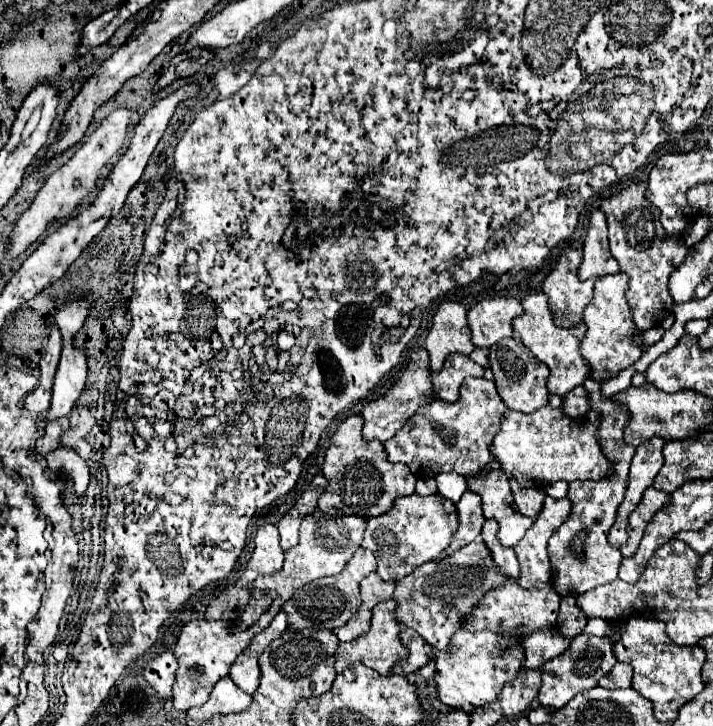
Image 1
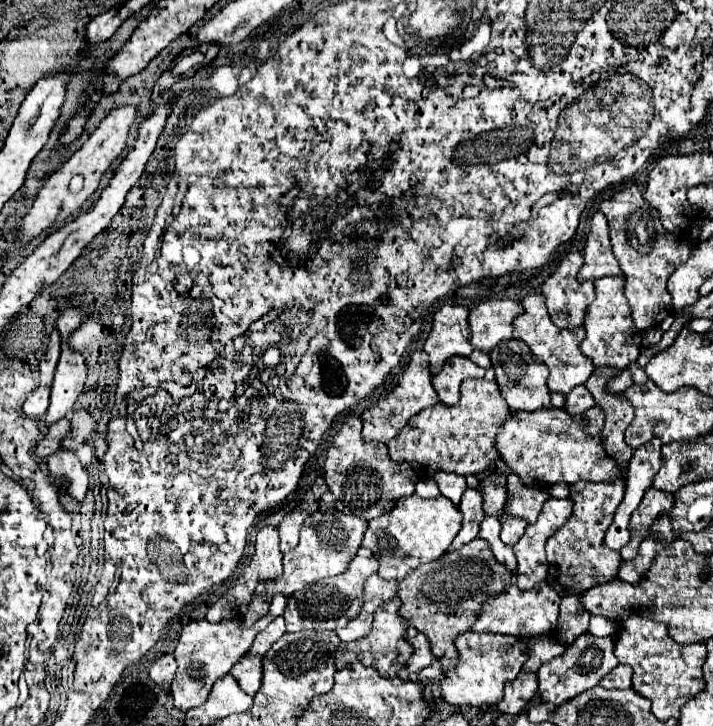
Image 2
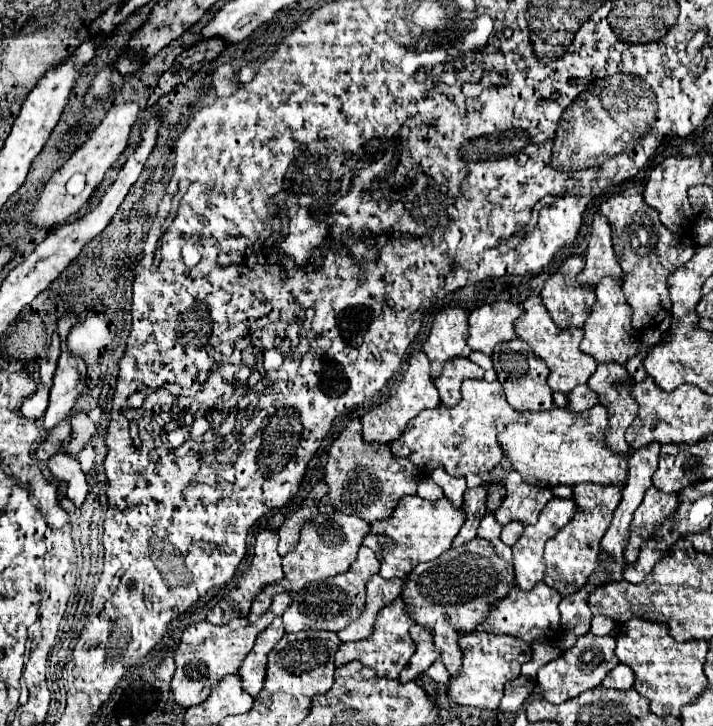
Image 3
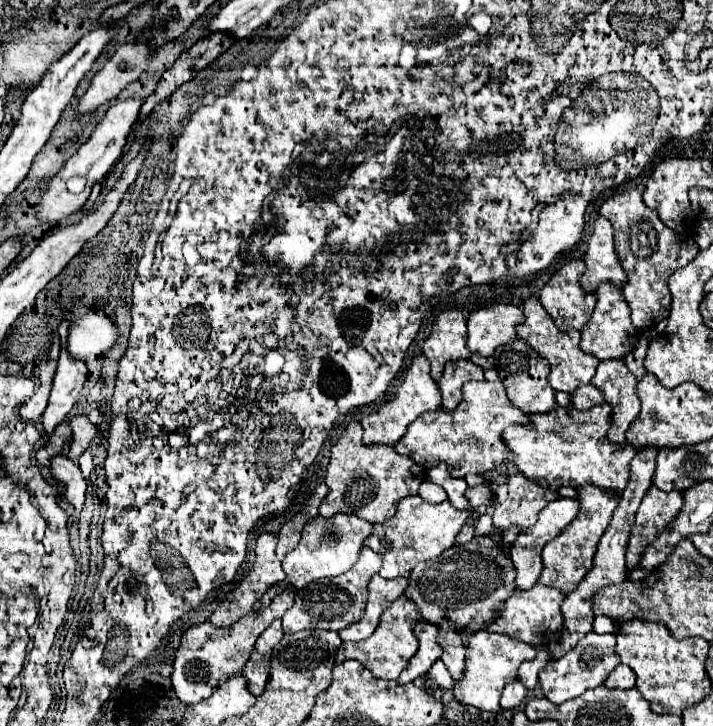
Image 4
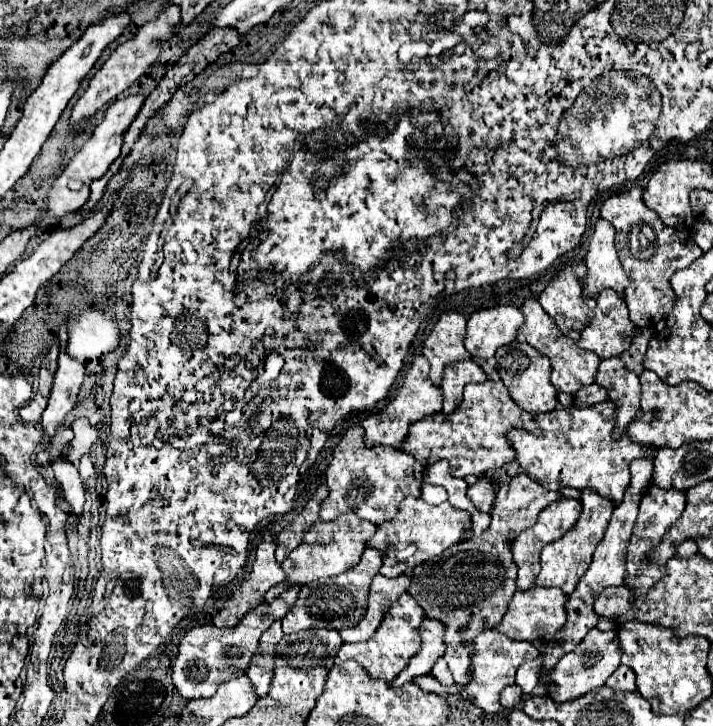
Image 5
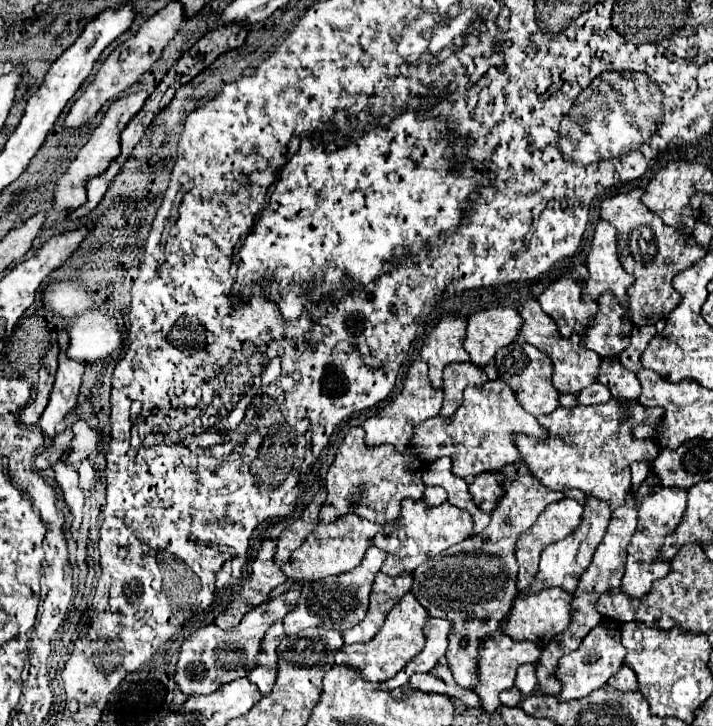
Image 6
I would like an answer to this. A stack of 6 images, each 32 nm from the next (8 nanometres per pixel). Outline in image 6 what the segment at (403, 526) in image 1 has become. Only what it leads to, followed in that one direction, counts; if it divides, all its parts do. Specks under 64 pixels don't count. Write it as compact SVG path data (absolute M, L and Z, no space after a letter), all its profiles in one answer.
M404 500L400 518L388 522L384 526L384 532L378 532L374 536L372 546L386 552L386 560L380 572L388 576L398 576L404 572L412 574L422 562L430 560L432 556L438 556L442 550L470 536L472 536L472 516L466 510L454 508L450 502L444 502L440 506L430 506L424 500Z

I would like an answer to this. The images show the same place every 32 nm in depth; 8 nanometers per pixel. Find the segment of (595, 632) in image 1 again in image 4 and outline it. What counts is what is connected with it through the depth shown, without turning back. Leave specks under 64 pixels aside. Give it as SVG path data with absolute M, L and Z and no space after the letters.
M596 616L594 618L594 632L598 634L606 634L606 632L616 632L616 624L612 620L608 620L606 616Z

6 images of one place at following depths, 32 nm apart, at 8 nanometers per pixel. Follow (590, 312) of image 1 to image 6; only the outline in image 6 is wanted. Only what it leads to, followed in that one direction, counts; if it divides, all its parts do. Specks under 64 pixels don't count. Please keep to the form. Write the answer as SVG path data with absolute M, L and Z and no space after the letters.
M604 292L598 302L598 312L592 322L592 326L586 328L580 344L588 350L594 350L600 358L612 358L618 356L622 350L630 346L632 336L632 322L626 318L626 310L612 296L612 292Z

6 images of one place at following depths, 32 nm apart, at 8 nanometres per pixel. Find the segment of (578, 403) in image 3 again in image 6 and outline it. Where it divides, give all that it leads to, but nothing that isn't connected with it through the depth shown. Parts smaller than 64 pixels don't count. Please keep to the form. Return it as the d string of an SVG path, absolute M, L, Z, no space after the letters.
M594 382L588 388L584 388L578 394L578 404L582 406L590 406L590 404L600 404L600 402L608 402L610 400L610 390L604 388L602 384Z

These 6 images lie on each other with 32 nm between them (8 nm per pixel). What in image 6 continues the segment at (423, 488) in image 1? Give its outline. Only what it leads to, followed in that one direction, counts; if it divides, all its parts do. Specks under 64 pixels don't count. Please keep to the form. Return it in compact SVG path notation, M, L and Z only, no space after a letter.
M426 486L426 492L424 492L424 498L422 498L426 504L430 506L438 506L448 500L447 492L440 486Z

